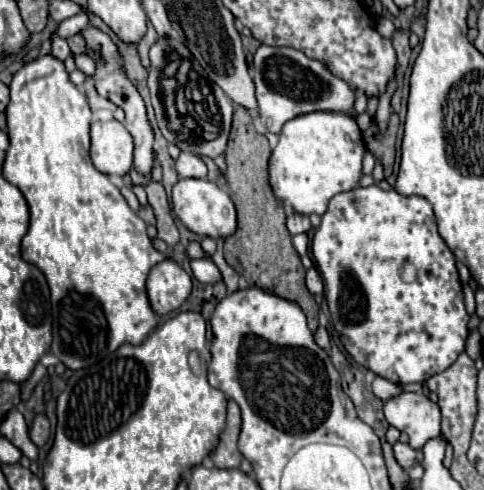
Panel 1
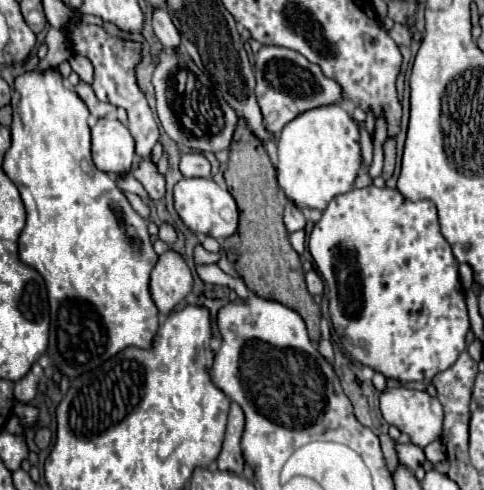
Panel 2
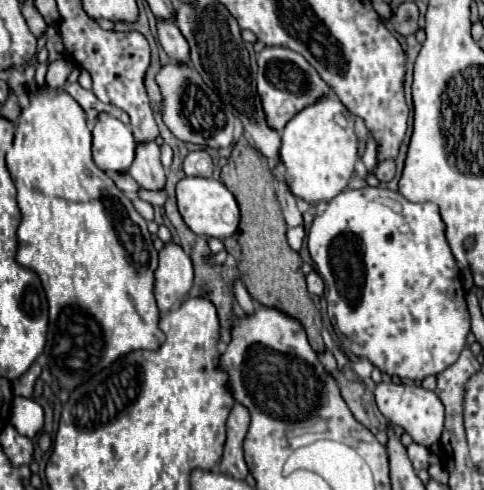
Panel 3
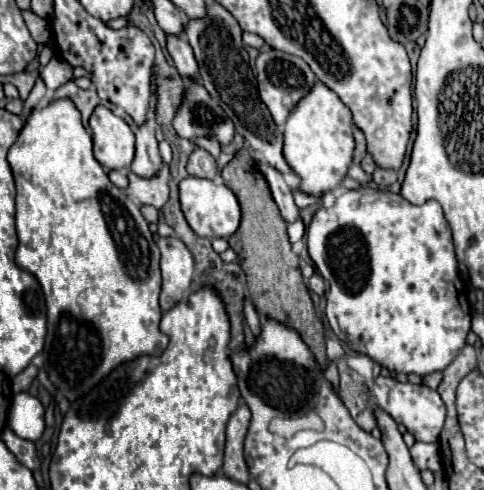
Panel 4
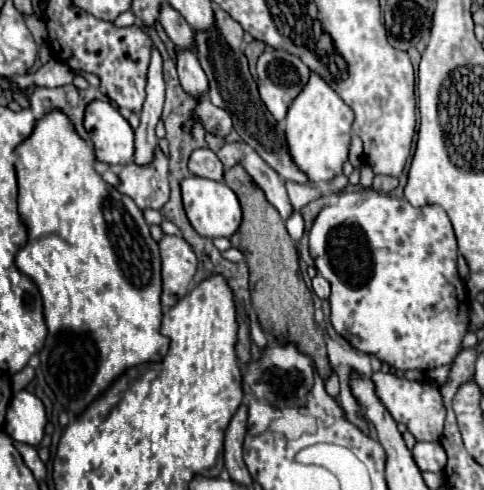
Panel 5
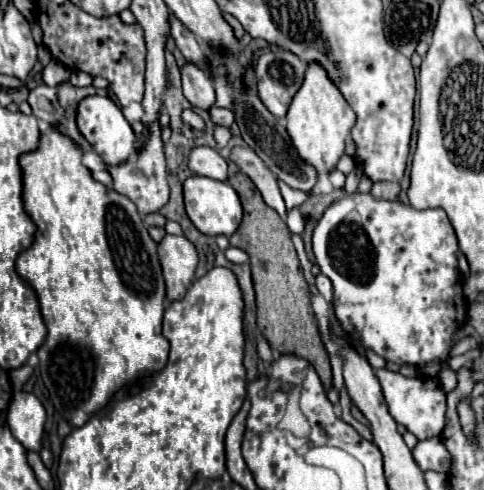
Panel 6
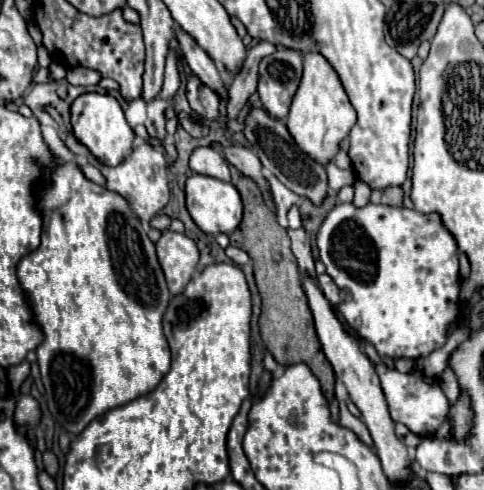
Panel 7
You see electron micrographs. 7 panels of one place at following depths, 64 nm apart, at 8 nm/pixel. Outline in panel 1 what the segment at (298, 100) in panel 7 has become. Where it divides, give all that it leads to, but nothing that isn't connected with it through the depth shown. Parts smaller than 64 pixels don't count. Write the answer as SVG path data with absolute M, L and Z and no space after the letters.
M310 112L292 118L280 132L280 142L270 156L270 184L278 200L286 200L300 214L324 214L330 198L340 192L352 190L362 176L364 140L356 120L344 112Z

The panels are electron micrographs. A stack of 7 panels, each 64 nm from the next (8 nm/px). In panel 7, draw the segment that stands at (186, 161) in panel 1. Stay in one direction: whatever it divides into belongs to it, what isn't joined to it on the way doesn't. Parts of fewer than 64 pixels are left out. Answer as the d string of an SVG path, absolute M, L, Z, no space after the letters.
M196 148L190 156L190 168L196 174L204 174L204 176L230 182L228 162L214 148Z

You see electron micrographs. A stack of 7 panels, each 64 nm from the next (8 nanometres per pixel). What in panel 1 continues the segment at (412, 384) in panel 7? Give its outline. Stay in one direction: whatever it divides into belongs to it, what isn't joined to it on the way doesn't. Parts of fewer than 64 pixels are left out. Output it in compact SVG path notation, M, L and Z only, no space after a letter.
M400 392L384 402L384 416L390 426L410 436L412 448L422 448L430 438L440 436L440 406L418 392Z

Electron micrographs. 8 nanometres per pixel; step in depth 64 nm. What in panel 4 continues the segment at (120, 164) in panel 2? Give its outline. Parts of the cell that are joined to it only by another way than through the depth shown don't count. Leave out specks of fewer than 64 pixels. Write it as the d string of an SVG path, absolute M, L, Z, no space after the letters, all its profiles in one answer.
M96 106L88 122L94 140L94 156L112 170L128 168L134 160L134 132L106 106Z

